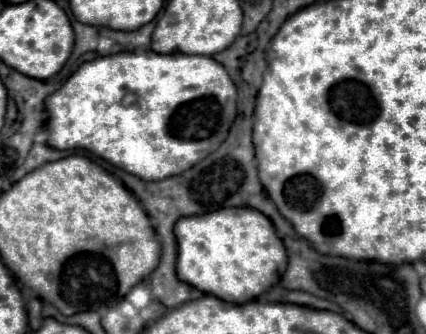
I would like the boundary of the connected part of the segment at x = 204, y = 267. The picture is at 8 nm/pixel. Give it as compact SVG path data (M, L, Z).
M222 208L200 216L180 218L174 226L178 240L178 278L206 294L226 298L226 302L250 302L270 286L274 286L286 270L288 258L282 240L276 236L276 230L268 216L254 208Z

